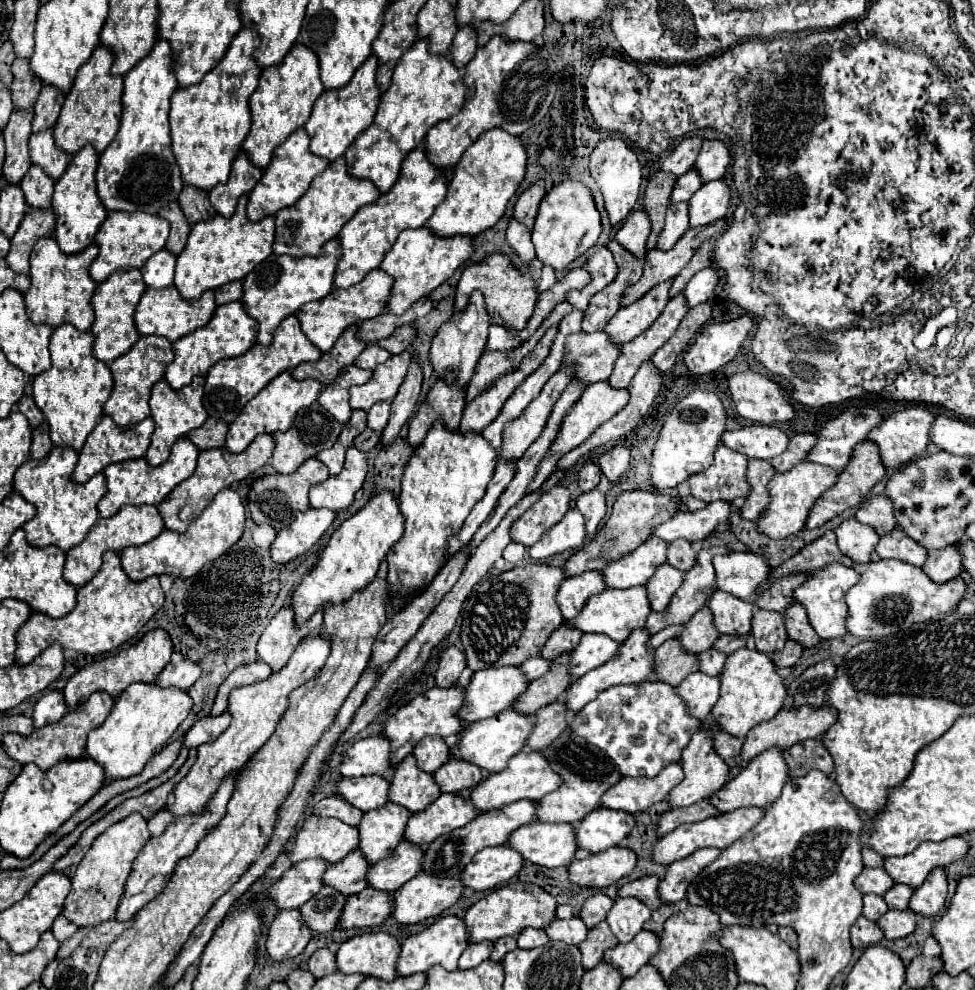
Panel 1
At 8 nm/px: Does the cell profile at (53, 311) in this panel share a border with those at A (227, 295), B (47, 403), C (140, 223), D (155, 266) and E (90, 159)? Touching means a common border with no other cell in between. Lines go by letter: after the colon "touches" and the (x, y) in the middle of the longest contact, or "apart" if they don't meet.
A: apart
B: touches (73, 326)
C: touches (91, 264)
D: apart
E: touches (68, 253)

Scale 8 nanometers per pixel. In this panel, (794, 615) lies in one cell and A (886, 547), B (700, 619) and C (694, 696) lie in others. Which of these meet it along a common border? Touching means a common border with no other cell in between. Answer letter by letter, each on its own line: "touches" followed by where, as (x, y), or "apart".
A: apart
B: apart
C: apart

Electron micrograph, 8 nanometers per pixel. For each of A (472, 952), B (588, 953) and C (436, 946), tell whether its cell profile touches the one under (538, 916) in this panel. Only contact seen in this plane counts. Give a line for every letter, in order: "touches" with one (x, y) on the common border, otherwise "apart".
A: touches (481, 941)
B: apart
C: touches (466, 929)

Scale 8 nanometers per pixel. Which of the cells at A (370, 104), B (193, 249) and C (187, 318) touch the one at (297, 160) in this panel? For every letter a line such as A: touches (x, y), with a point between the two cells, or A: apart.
A: touches (309, 145)
B: touches (248, 216)
C: apart

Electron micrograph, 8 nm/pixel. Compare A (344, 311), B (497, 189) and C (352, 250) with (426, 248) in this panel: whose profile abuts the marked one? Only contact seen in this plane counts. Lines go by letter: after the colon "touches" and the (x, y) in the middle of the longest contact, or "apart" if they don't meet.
A: touches (390, 286)
B: touches (446, 236)
C: touches (395, 241)

